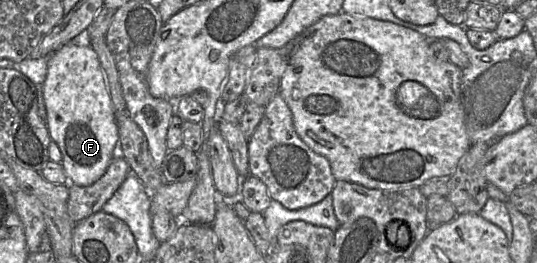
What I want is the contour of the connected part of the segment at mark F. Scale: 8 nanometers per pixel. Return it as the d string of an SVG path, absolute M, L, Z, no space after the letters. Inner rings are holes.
M71 42L55 50L49 55L48 72L42 89L50 137L60 148L63 155L61 163L69 178L65 185L69 188L73 185L92 185L103 176L117 155L119 145L119 128L114 106L95 50L91 46L80 46Z

